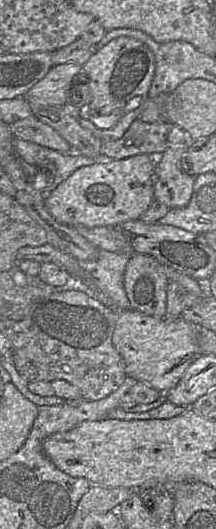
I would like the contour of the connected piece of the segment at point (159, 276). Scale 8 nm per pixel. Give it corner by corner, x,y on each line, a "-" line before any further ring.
132,254
123,284
130,308
158,319
165,318
167,279
164,268
154,258

